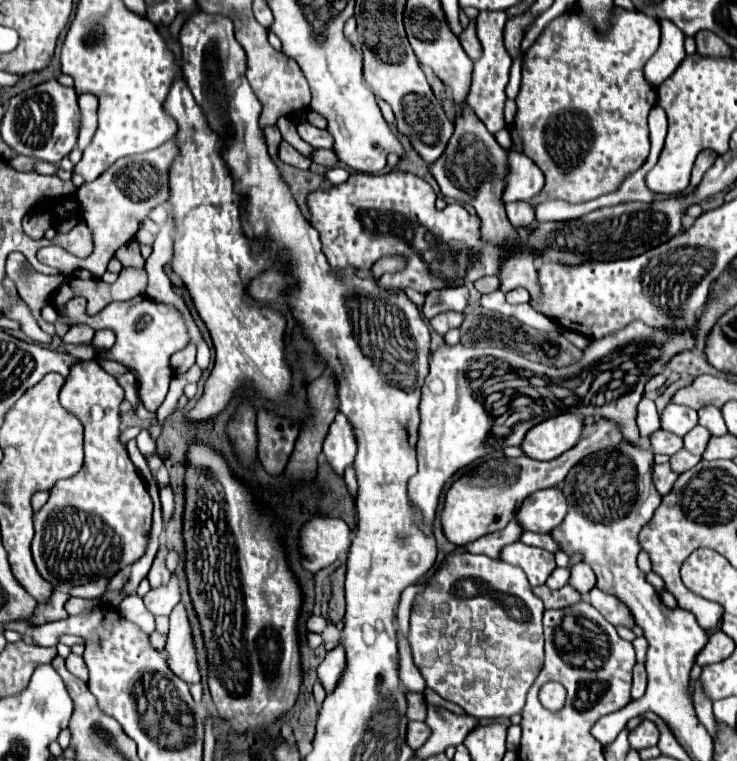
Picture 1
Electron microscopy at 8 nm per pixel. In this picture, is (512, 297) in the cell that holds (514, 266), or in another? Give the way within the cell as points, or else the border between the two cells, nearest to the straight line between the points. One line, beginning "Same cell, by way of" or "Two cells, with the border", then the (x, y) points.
Two cells, with the border (505, 293), (511, 292), (512, 290), (515, 290), (519, 287), (524, 287), (530, 293), (531, 300)

